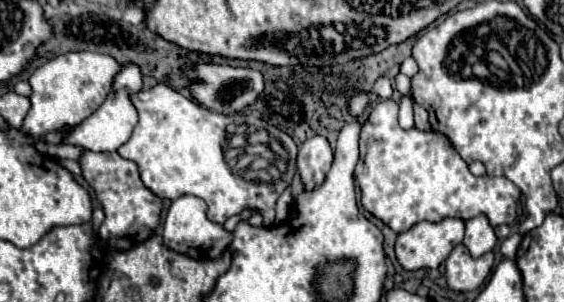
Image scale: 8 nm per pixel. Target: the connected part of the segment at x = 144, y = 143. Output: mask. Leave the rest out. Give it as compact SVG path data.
M156 84L150 90L134 94L132 102L140 120L130 140L118 148L118 154L138 164L146 188L164 200L174 200L186 194L202 198L208 204L208 220L216 224L224 224L230 216L240 214L242 210L256 210L264 218L264 226L274 224L276 200L292 184L296 174L298 146L286 132L256 116L244 116L242 122L238 116L210 112L166 84Z

